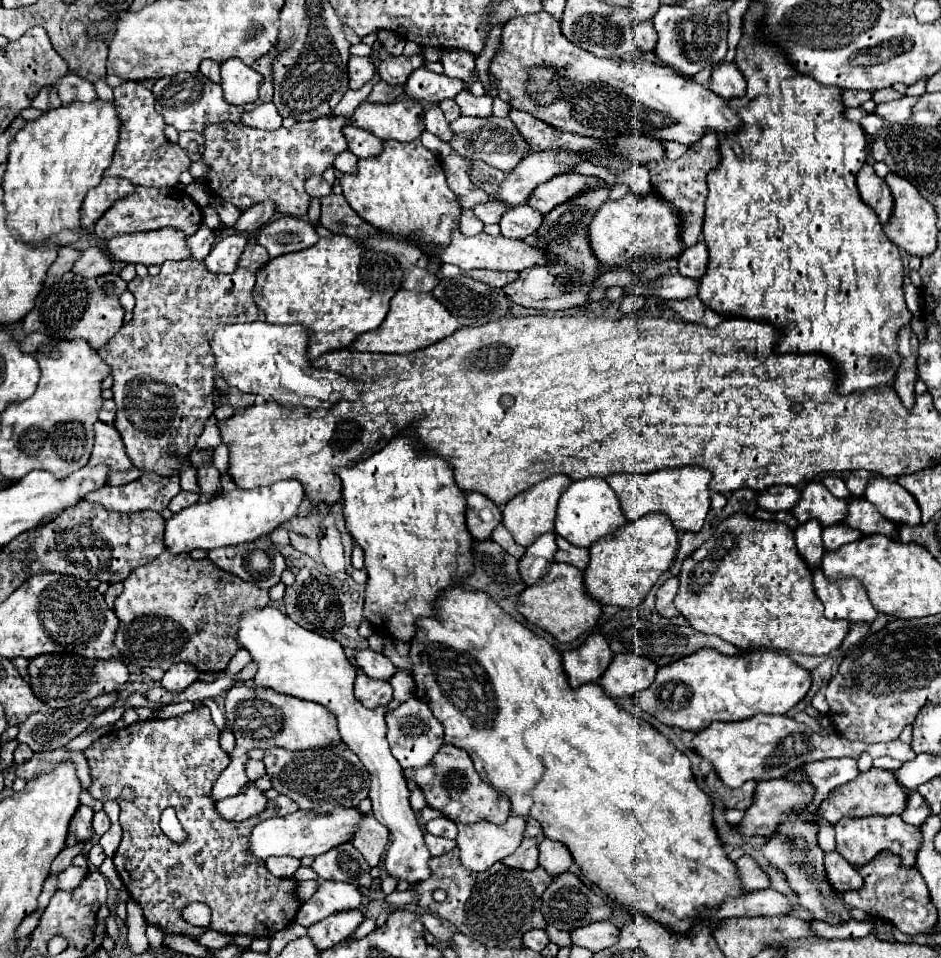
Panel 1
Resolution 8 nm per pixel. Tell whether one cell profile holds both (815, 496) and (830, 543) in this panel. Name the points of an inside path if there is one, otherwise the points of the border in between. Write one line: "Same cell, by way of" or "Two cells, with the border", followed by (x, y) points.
Two cells, with the border (822, 528), (838, 525), (839, 523), (845, 522)

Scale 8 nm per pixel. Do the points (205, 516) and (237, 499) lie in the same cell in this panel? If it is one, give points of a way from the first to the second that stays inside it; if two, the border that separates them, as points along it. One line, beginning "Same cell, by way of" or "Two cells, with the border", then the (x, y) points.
Same cell, by way of (228, 518)

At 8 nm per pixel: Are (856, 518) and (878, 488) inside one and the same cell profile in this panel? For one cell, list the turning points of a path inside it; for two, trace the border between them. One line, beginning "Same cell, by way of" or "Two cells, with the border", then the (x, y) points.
Two cells, with the border (864, 498), (871, 505), (874, 505), (874, 510), (877, 510), (878, 514), (882, 515), (882, 518), (889, 519), (890, 522), (896, 523), (898, 526)

